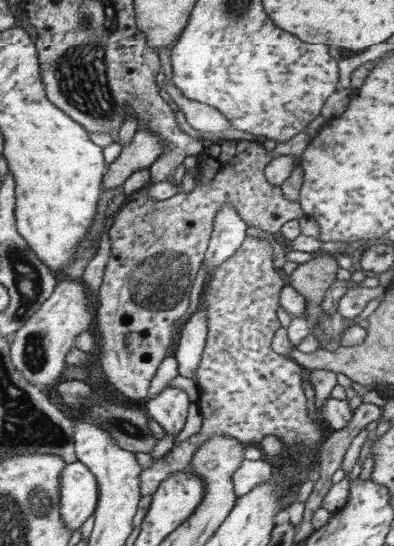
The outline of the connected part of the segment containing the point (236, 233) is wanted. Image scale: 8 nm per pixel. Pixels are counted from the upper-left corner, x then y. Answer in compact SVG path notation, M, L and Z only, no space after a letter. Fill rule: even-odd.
M230 203L222 205L214 219L214 228L203 259L203 267L207 273L205 281L209 280L213 271L241 247L246 238L247 227Z

